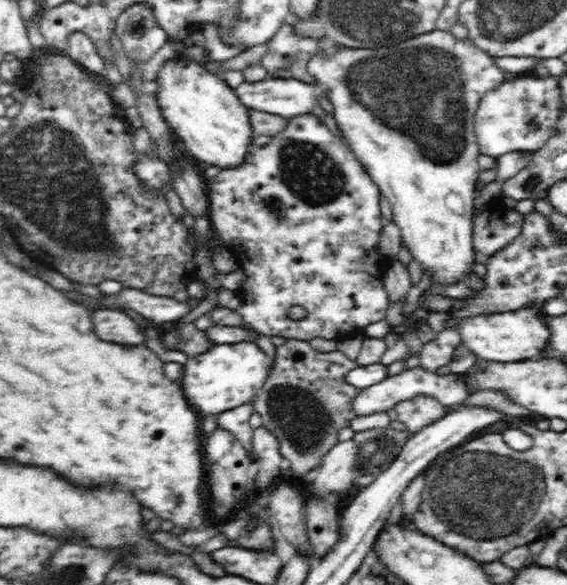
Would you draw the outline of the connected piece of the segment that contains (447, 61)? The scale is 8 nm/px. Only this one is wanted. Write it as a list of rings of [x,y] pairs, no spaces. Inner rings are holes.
[[[440,29],[404,39],[402,43],[392,46],[379,48],[347,48],[344,46],[331,54],[329,50],[321,50],[310,58],[307,63],[307,71],[314,77],[317,84],[328,92],[328,100],[334,109],[333,117],[338,129],[342,131],[344,141],[347,142],[356,159],[380,188],[382,197],[388,199],[392,206],[392,222],[401,229],[402,242],[410,249],[413,259],[419,261],[422,272],[424,270],[430,272],[431,283],[453,284],[466,278],[470,273],[479,272],[480,268],[473,256],[474,235],[472,233],[473,201],[477,192],[478,173],[481,171],[477,160],[480,150],[475,138],[474,116],[482,97],[488,91],[496,89],[502,82],[505,82],[510,73],[506,73],[502,68],[496,66],[494,58],[488,52],[473,45],[470,39],[455,39],[450,30],[440,31]]]

